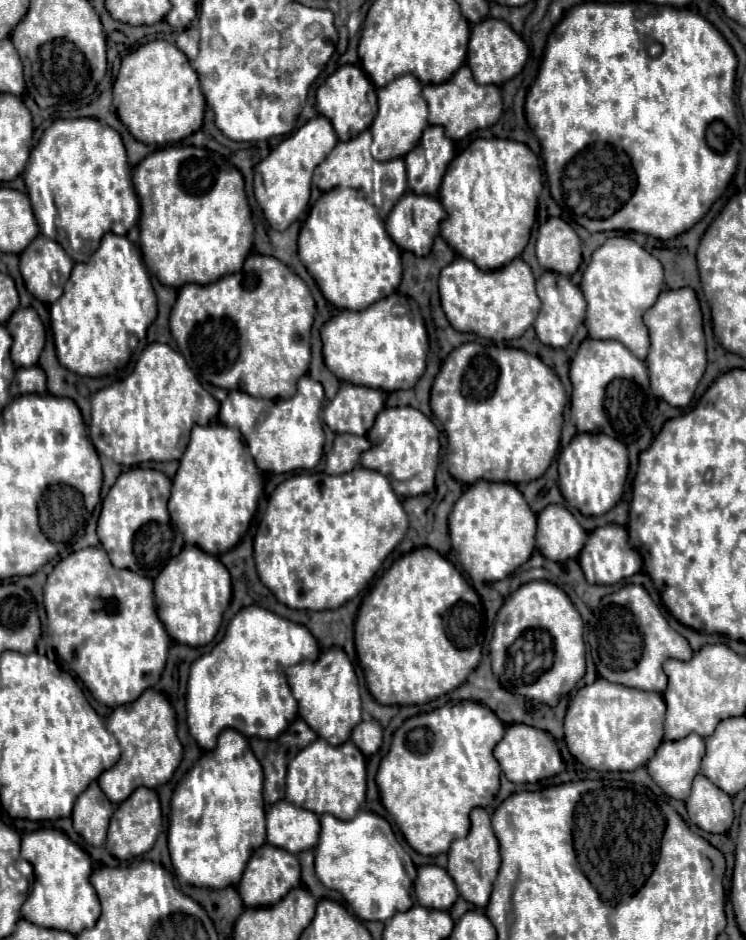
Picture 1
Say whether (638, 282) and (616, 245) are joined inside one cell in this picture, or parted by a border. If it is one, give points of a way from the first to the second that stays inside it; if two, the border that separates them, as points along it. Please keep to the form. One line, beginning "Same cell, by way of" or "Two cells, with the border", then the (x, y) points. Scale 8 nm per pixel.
Same cell, by way of (632, 274)

